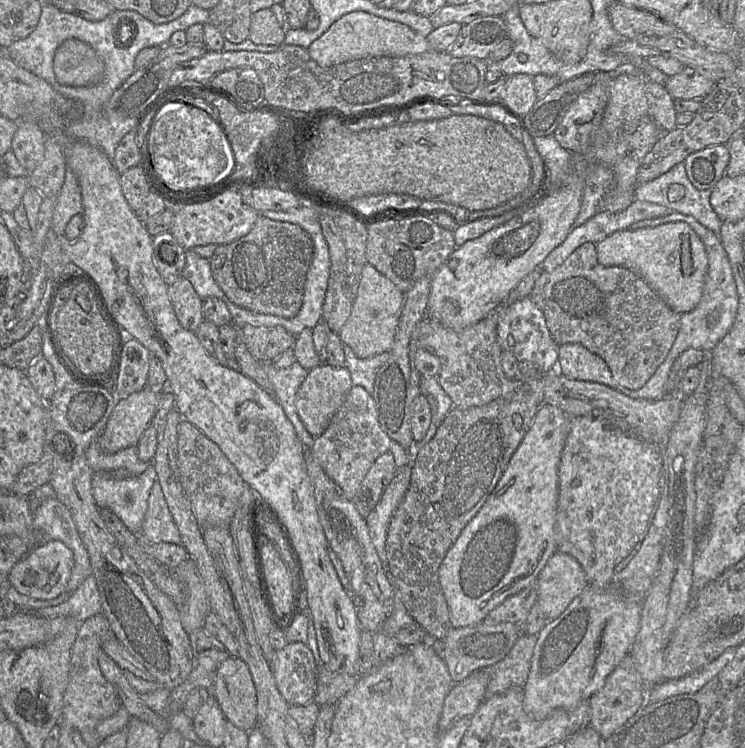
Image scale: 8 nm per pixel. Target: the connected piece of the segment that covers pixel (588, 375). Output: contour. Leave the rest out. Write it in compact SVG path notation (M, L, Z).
M567 343L560 346L557 365L554 365L551 371L553 373L559 371L561 375L574 380L598 383L610 388L614 386L626 396L629 395L629 391L634 392L634 390L623 387L614 379L607 363L600 356L590 352L580 344Z

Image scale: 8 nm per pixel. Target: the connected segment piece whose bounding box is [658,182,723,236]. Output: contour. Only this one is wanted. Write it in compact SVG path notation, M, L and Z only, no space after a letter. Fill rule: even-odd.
M681 182L685 188L684 197L677 202L670 202L669 204L658 203L672 210L674 213L680 213L694 217L700 224L719 236L723 221L719 218L710 204L709 193L712 190L696 190L686 183Z

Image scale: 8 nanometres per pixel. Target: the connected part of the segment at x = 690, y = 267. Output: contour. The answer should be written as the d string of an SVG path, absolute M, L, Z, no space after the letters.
M685 222L668 223L655 228L634 231L618 231L597 244L597 258L603 266L618 266L636 272L662 301L678 315L693 311L701 300L708 270L707 252L701 239Z

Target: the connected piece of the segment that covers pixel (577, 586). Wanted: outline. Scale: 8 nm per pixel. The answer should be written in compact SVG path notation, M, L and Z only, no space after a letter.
M555 552L535 580L536 603L547 621L557 618L588 586L580 563L571 555Z

